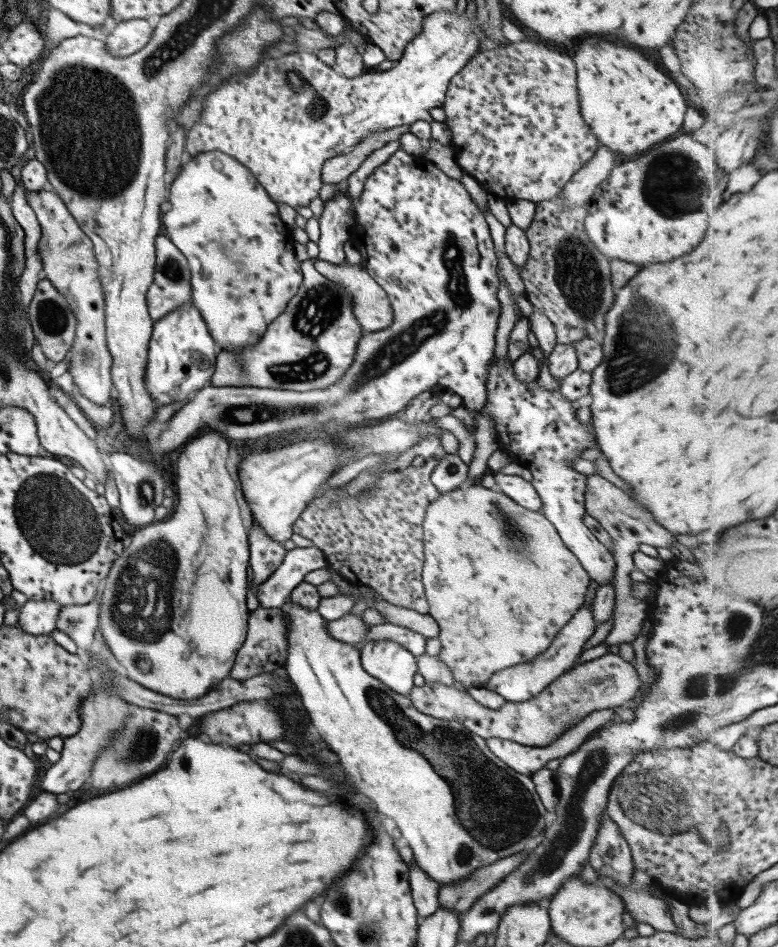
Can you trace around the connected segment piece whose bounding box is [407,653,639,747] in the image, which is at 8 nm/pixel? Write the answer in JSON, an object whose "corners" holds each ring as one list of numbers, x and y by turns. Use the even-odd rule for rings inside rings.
{"corners":[[608,653,591,661,576,663,533,698,526,702,503,702,498,710,475,702,466,690,455,690,439,683,424,682,423,686,413,686,407,697,420,714,462,724,484,740,495,737,523,746,544,747,589,714,620,707,638,691,639,678,632,664]]}

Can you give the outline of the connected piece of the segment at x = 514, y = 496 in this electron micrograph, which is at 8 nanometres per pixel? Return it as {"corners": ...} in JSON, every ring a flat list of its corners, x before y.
{"corners":[[494,473,493,478,500,492,511,498,513,502,527,510,541,512,539,495,530,482,525,481,521,476,502,473]]}

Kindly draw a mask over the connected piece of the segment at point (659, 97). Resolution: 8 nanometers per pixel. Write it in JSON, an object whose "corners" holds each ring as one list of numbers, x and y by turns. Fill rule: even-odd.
{"corners":[[583,38,579,40,579,46,575,46,575,52,573,52,573,60,575,60,576,68,576,87,578,92,579,112,583,117,583,120,588,124,588,130,596,136,599,144,611,149,617,156,635,156,636,152,644,153,649,150,654,144,659,144,661,141,669,139,675,134,678,134,683,124,684,112,686,111,687,102,681,93,679,88,675,86,675,82,669,76,661,73,659,68,655,66,644,52,639,52,637,48,631,48,631,46,625,46,625,44,617,44,617,42,609,42,609,40,603,40,603,38]]}

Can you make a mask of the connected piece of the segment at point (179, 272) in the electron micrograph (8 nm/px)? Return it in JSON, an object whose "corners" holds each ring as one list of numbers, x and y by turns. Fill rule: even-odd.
{"corners":[[157,236,154,241,155,248,155,268,152,283,147,289,145,298,147,312,151,321,157,322,159,318,173,310,177,310,179,306,187,306,191,304,190,292,190,270,187,266,186,258,180,253,178,248,171,244,167,236]]}

